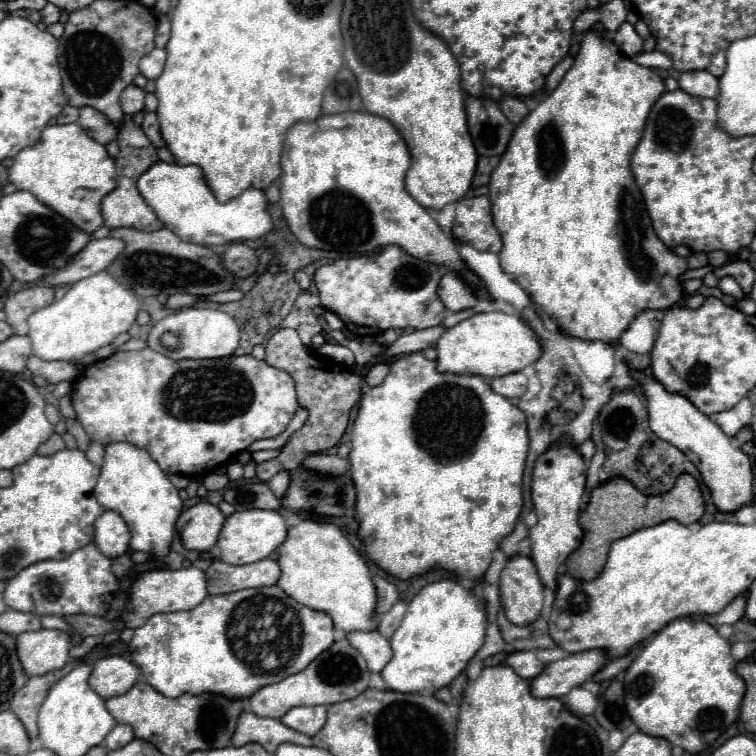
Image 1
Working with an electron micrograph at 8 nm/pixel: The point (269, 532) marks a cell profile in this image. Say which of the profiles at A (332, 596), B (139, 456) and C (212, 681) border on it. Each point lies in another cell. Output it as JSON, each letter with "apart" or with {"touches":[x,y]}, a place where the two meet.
{"A":{"touches":[284,539]},"B":"apart","C":"apart"}

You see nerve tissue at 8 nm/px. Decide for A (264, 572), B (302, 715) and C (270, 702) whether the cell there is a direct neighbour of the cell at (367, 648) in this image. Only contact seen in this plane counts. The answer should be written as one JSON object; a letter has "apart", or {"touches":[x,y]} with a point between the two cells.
{"A":"apart","B":"apart","C":{"touches":[360,654]}}

